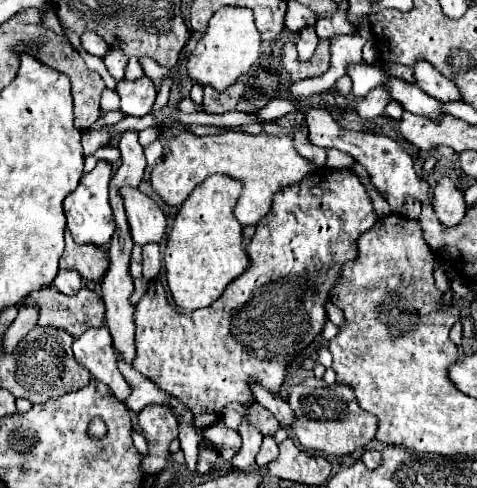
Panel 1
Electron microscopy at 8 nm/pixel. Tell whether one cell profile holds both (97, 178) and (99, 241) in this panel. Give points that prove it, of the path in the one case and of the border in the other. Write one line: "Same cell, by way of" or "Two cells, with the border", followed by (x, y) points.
Same cell, by way of (98, 210)

